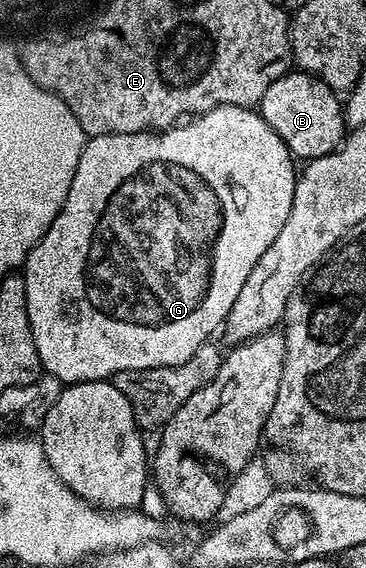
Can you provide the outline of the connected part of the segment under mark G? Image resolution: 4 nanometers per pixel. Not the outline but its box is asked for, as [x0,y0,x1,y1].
[22,106,297,384]

